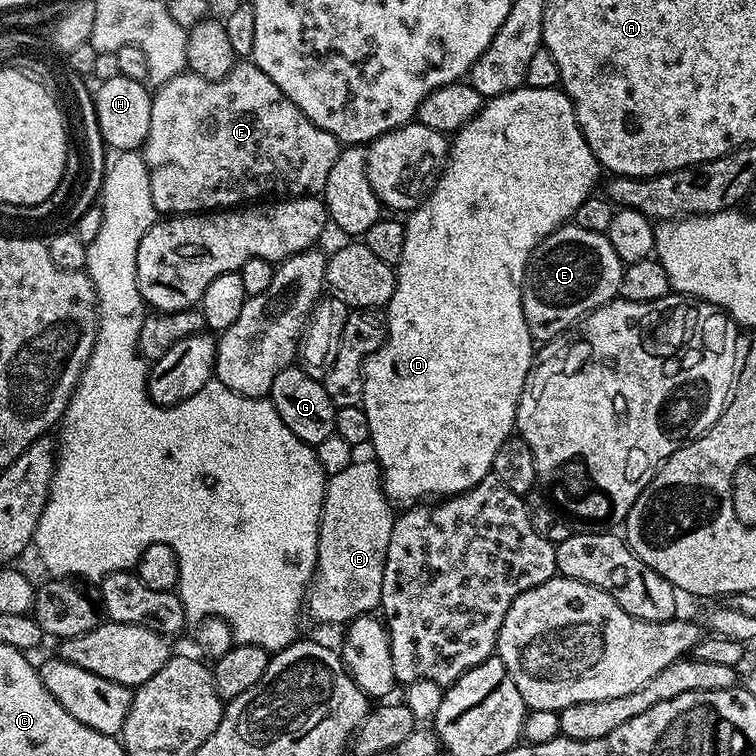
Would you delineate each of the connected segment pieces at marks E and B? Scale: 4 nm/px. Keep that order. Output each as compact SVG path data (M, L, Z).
M574 222L551 232L532 251L524 268L522 310L533 341L552 340L588 313L617 299L625 267L605 233L582 230Z
M373 459L354 460L341 473L325 479L317 571L305 593L307 617L309 614L322 624L343 625L379 609L382 574L395 517L393 505L384 493L380 465Z

